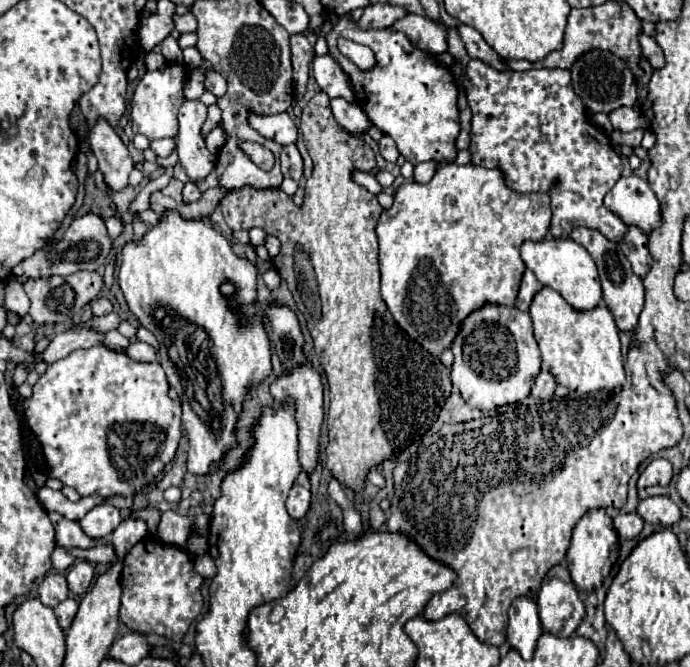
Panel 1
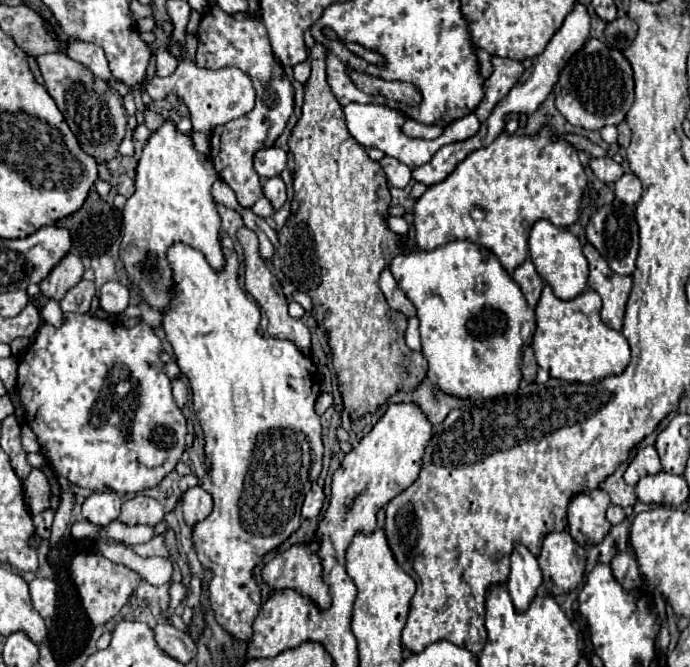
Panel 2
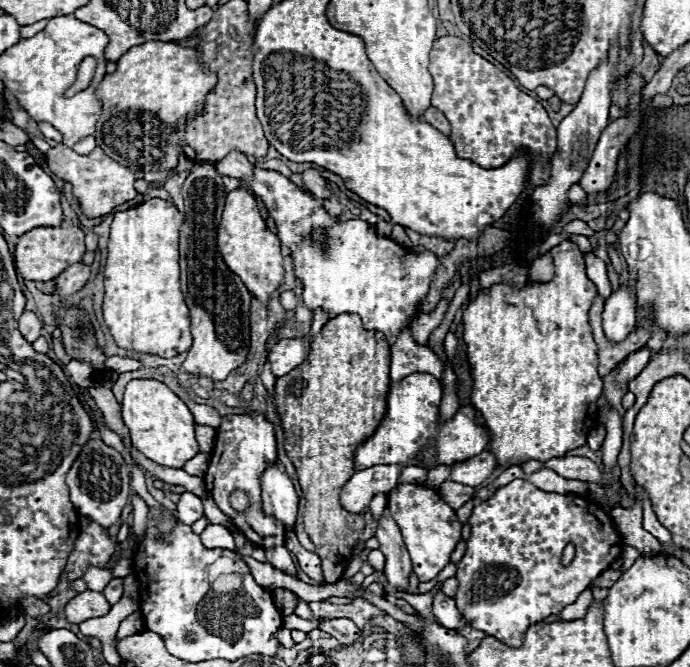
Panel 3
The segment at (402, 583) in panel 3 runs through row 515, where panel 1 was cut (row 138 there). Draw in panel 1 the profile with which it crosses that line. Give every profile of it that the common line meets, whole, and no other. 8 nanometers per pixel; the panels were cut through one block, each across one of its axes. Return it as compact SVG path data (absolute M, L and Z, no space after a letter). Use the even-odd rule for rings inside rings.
M384 136L380 142L380 154L382 154L382 158L384 160L388 160L388 162L396 162L398 160L398 148L396 148L396 142L390 138L390 136Z

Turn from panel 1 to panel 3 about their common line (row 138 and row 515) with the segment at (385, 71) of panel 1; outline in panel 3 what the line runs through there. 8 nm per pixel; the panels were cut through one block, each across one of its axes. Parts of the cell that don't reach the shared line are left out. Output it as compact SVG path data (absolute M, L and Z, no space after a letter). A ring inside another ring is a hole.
M400 484L388 498L388 506L410 552L414 574L420 578L420 582L434 580L450 562L450 554L460 540L462 524L458 522L456 512L440 498L438 490L430 490L424 484Z

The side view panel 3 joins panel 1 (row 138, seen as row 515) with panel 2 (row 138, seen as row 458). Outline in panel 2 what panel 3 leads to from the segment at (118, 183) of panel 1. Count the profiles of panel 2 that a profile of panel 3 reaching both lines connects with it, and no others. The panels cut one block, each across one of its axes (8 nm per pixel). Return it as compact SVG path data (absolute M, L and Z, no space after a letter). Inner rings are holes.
M60 54L40 56L38 66L44 76L44 86L48 94L58 104L80 148L88 156L96 158L98 162L108 162L116 158L118 146L126 134L126 114L124 114L122 98L114 90L110 90L102 78L94 76L86 66L74 62L68 56L60 56Z

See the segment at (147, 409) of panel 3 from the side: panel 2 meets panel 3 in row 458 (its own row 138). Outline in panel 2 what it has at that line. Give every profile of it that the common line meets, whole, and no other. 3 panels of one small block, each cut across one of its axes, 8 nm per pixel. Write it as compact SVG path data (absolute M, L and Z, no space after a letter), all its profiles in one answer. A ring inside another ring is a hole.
M172 120L156 130L142 150L136 168L136 192L128 198L122 210L124 236L120 258L130 284L138 286L142 300L158 312L166 312L174 296L176 284L166 260L166 250L172 244L182 242L190 248L198 248L214 270L224 268L226 260L220 244L220 216L210 194L216 178L218 174L212 162L192 148L190 136L180 134Z

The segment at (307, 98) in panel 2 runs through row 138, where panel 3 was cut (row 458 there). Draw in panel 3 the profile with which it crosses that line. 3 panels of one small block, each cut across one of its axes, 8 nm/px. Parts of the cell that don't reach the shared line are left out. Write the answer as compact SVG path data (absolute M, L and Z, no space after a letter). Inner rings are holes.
M340 314L334 320L328 320L316 340L312 342L312 352L306 362L278 378L272 392L272 404L280 414L280 422L284 428L284 448L288 458L296 466L302 494L306 498L304 510L304 528L309 538L318 548L322 558L324 582L334 584L342 578L344 570L352 560L352 548L360 540L359 536L366 528L364 514L353 514L344 510L340 504L340 490L344 482L356 472L354 470L354 454L358 446L368 440L376 428L380 426L386 414L386 396L390 390L390 356L388 356L386 336L380 332L364 330L360 318L356 314Z

